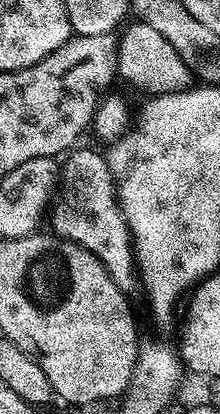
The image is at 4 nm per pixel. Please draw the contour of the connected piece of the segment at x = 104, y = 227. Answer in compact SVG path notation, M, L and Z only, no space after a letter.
M82 147L72 150L62 160L57 198L49 211L50 230L64 239L70 239L72 243L81 245L86 251L93 252L111 274L111 280L123 285L126 284L126 279L133 275L131 234L115 198L115 183L106 158Z

